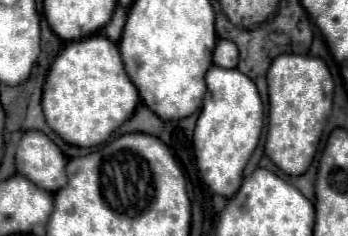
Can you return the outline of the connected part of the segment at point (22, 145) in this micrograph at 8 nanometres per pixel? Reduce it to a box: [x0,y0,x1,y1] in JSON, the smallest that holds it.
[16,131,66,193]

